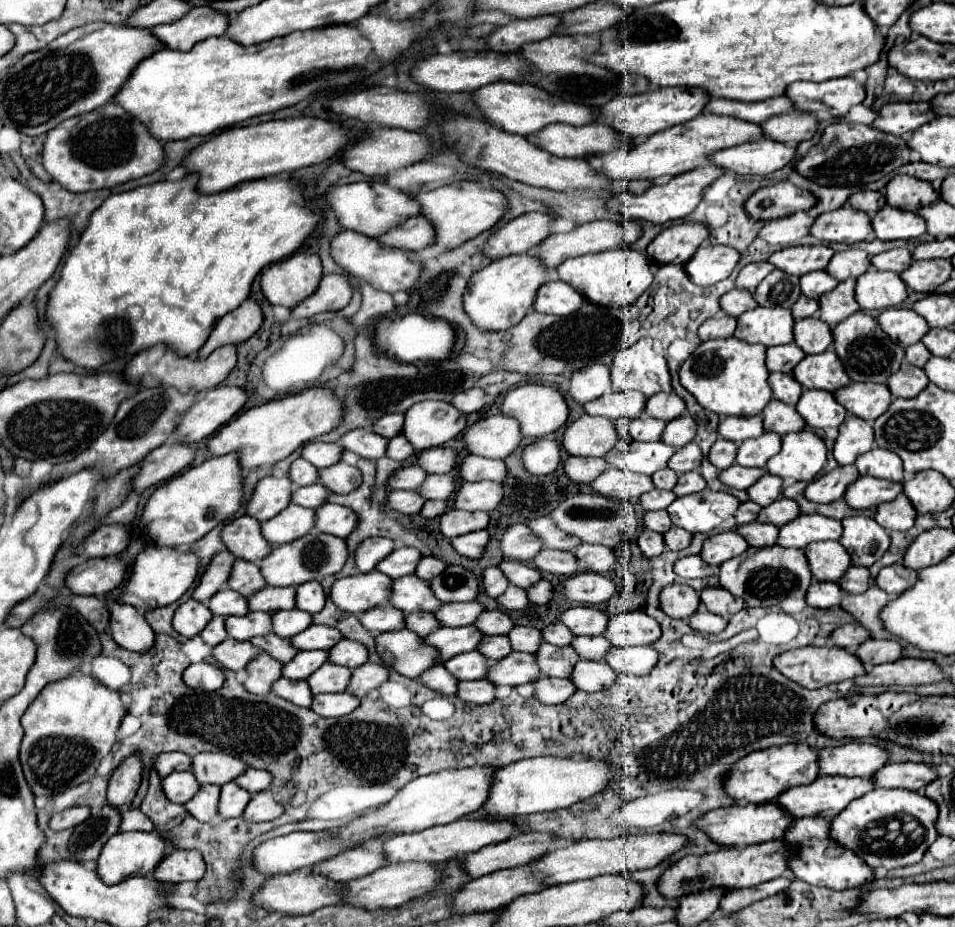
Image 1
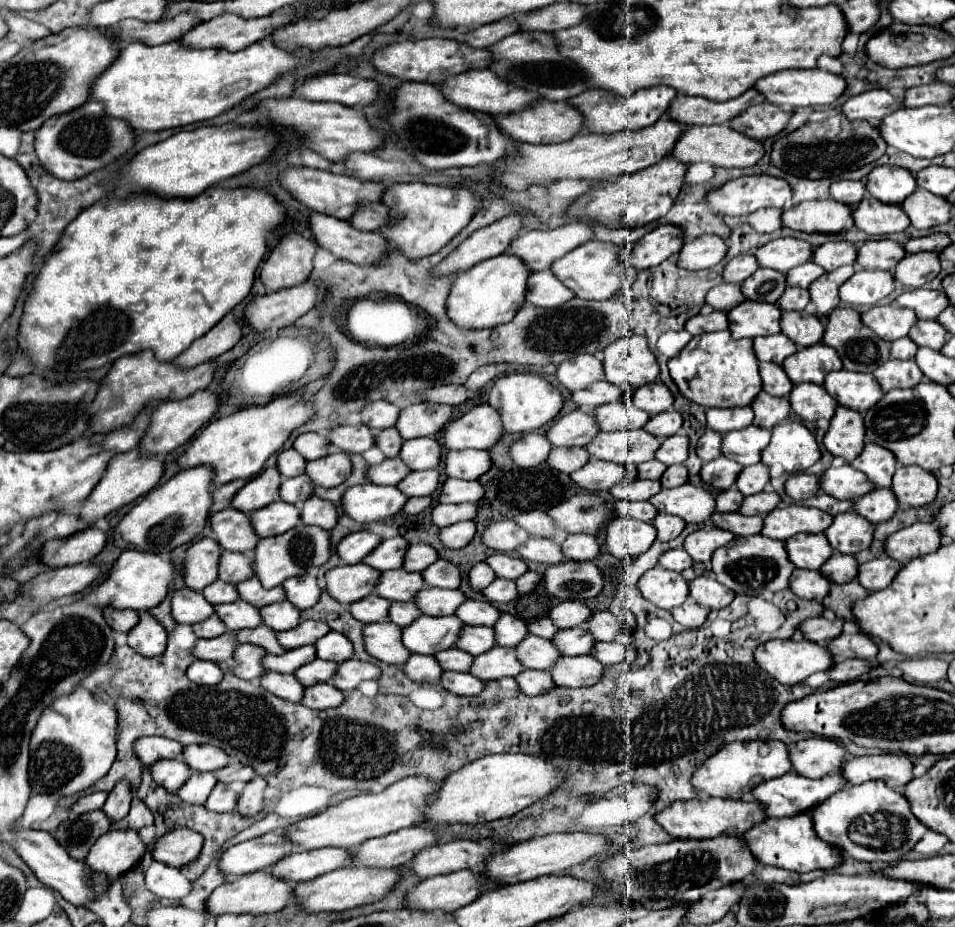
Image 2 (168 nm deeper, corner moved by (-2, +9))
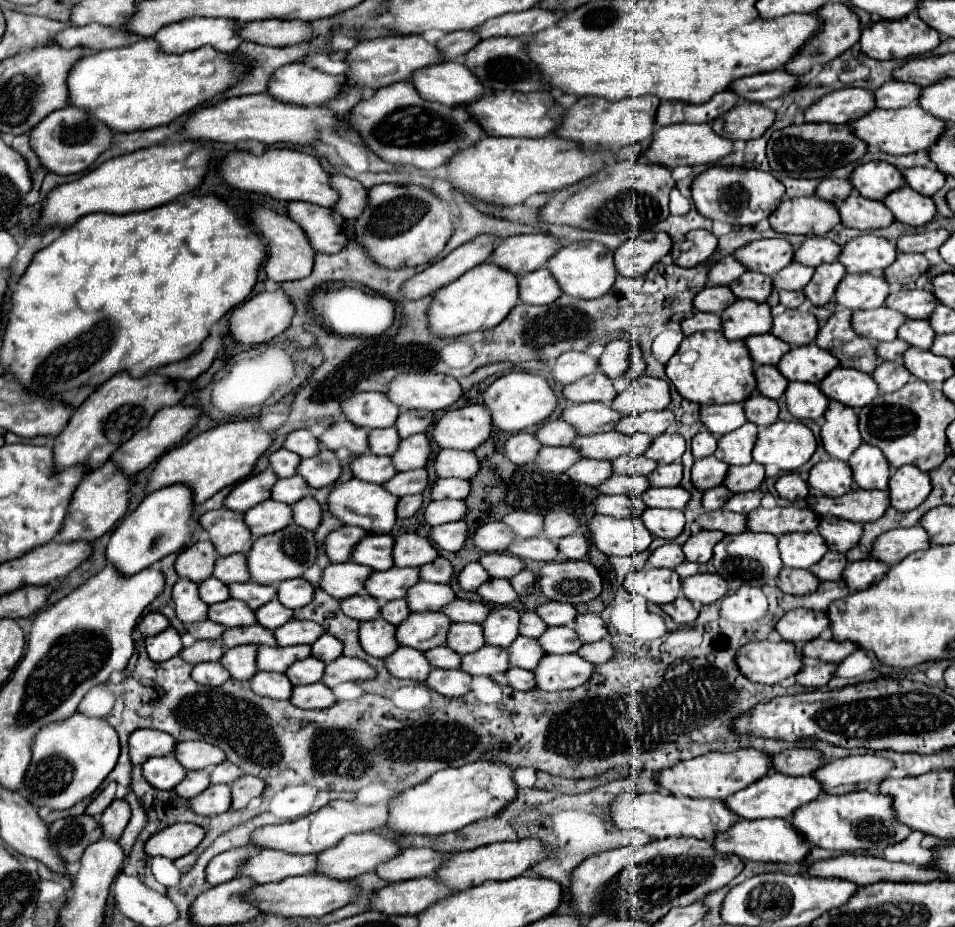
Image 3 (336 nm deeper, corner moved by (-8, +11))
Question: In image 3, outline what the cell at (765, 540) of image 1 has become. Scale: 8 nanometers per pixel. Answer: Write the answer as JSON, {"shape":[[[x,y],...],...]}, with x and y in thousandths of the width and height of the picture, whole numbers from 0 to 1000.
{"shape":[[[747,550],[747,552],[736,552],[730,559],[730,565],[736,572],[753,572],[759,576],[774,576],[780,574],[780,563],[782,559],[772,552],[761,552],[761,550]]]}

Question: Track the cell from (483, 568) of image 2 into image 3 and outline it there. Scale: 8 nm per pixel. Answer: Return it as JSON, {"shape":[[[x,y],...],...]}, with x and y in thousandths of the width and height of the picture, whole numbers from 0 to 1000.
{"shape":[[[493,606],[483,615],[483,619],[479,621],[479,628],[485,636],[499,636],[510,624],[512,624],[512,619],[508,617],[508,613],[499,606]]]}

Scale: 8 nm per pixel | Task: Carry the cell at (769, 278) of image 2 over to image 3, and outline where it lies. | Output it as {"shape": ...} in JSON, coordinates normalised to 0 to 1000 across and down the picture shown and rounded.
{"shape":[[[780,293],[774,302],[763,306],[770,321],[784,321],[791,326],[801,326],[807,317],[807,298],[799,298],[793,293]]]}

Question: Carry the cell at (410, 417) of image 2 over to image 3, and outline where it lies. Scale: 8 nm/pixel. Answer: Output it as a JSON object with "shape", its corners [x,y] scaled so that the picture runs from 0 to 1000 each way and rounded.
{"shape":[[[426,442],[426,444],[420,444],[416,455],[414,455],[414,462],[418,466],[420,472],[426,472],[430,468],[437,468],[437,466],[445,466],[447,460],[453,455],[453,447],[451,444],[439,444],[439,442]]]}

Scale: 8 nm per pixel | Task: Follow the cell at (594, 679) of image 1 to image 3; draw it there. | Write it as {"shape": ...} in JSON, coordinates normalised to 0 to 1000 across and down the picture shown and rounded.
{"shape":[[[573,706],[564,714],[564,718],[558,723],[560,736],[564,744],[571,746],[585,746],[585,744],[598,744],[606,738],[615,736],[621,727],[621,716],[610,712],[604,706]]]}

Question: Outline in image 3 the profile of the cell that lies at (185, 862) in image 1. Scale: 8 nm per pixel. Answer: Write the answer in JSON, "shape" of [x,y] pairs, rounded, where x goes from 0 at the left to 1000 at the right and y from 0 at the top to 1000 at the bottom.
{"shape":[[[181,889],[158,902],[152,908],[152,919],[156,923],[173,923],[177,928],[185,928],[206,915],[213,902],[215,898],[206,889]]]}

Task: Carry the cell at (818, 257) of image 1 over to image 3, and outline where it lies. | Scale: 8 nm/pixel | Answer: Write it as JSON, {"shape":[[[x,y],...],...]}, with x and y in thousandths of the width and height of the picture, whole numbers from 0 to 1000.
{"shape":[[[791,259],[765,274],[782,291],[809,298],[830,283],[830,265],[824,259]]]}

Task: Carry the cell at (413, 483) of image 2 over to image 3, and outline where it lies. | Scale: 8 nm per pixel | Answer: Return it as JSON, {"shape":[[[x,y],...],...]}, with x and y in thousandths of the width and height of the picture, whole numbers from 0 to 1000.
{"shape":[[[428,507],[428,509],[418,509],[409,518],[401,522],[405,531],[414,533],[416,537],[426,535],[426,533],[441,533],[447,526],[447,507]]]}

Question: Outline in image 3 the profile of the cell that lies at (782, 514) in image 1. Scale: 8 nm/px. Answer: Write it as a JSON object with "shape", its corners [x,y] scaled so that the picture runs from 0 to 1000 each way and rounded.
{"shape":[[[795,529],[778,531],[778,533],[768,533],[765,539],[761,539],[761,544],[757,544],[757,550],[765,550],[765,552],[774,552],[774,554],[782,554],[782,552],[795,548],[797,537],[799,537],[799,531],[795,531]]]}

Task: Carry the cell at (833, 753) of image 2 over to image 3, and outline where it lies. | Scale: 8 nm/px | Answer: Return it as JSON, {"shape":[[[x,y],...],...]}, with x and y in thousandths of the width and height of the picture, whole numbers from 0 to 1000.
{"shape":[[[826,807],[809,813],[807,826],[824,837],[847,837],[860,826],[860,813],[851,807]]]}

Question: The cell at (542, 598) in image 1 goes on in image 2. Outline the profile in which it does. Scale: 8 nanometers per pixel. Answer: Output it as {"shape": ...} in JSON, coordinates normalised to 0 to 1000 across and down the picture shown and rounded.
{"shape":[[[554,615],[552,619],[548,619],[548,621],[541,626],[541,636],[543,636],[546,641],[552,641],[552,639],[560,636],[560,632],[562,632],[564,628],[566,628],[566,619]]]}

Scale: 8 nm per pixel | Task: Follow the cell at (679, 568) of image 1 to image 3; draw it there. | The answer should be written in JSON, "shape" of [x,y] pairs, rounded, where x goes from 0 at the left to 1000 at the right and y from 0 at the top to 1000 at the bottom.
{"shape":[[[694,587],[690,591],[686,591],[686,595],[682,595],[677,608],[680,611],[688,611],[688,613],[707,613],[717,604],[715,593],[711,587]]]}

